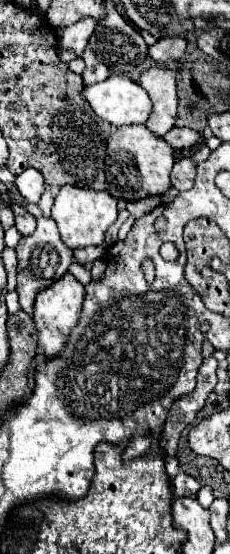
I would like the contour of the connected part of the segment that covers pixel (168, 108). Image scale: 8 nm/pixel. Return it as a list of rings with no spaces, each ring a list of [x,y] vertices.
[[[155,66],[145,70],[137,82],[141,84],[141,88],[149,94],[153,102],[153,112],[149,114],[149,120],[145,126],[153,134],[165,136],[173,128],[175,116],[177,116],[175,70]]]

